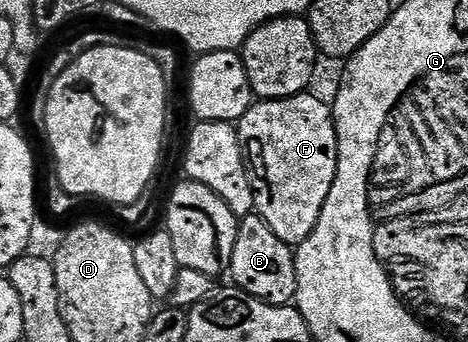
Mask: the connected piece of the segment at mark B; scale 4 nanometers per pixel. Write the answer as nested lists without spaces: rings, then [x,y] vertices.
[[[256,212],[248,214],[237,223],[235,252],[231,252],[228,273],[233,274],[232,285],[236,289],[272,306],[287,306],[296,299],[297,259],[294,247],[279,240],[279,236],[271,232],[271,228]]]

